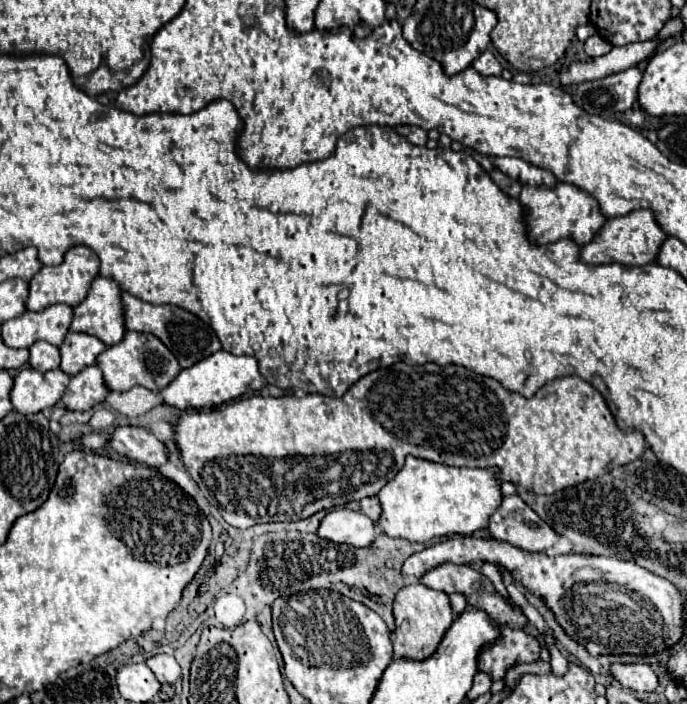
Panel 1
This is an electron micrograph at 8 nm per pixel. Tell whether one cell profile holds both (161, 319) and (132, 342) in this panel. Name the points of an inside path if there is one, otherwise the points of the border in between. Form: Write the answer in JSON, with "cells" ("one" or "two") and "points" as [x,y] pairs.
{"cells":"two","points":[[126,331],[150,333],[158,337],[163,342],[163,345],[166,345],[167,349],[170,349],[171,353],[175,355],[181,369]]}

